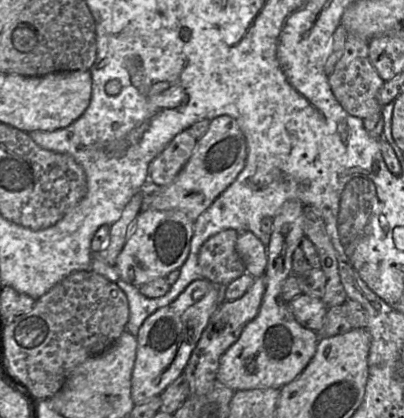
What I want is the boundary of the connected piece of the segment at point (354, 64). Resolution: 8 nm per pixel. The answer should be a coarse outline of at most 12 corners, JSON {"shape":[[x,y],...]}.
{"shape":[[348,33],[328,77],[344,110],[363,120],[381,113],[384,80],[369,41]]}

